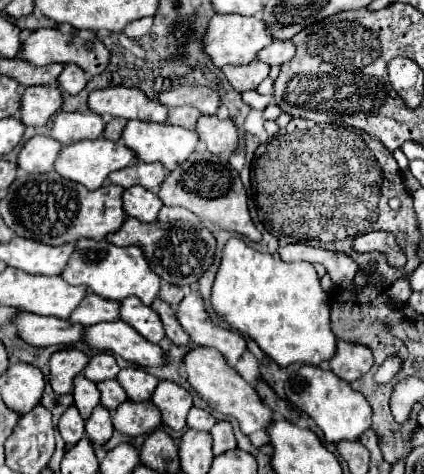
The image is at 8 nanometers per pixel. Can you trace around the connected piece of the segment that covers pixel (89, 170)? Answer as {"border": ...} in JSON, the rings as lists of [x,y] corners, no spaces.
{"border":[[[98,137],[94,141],[84,139],[84,141],[76,141],[74,145],[62,147],[62,151],[58,153],[58,159],[54,163],[54,171],[58,171],[60,177],[66,177],[66,179],[80,183],[86,189],[94,191],[106,183],[108,173],[124,169],[124,167],[132,165],[134,161],[136,161],[136,155],[130,149],[126,149],[126,145],[122,145],[122,141],[114,143],[114,141],[108,141],[104,137]]]}

